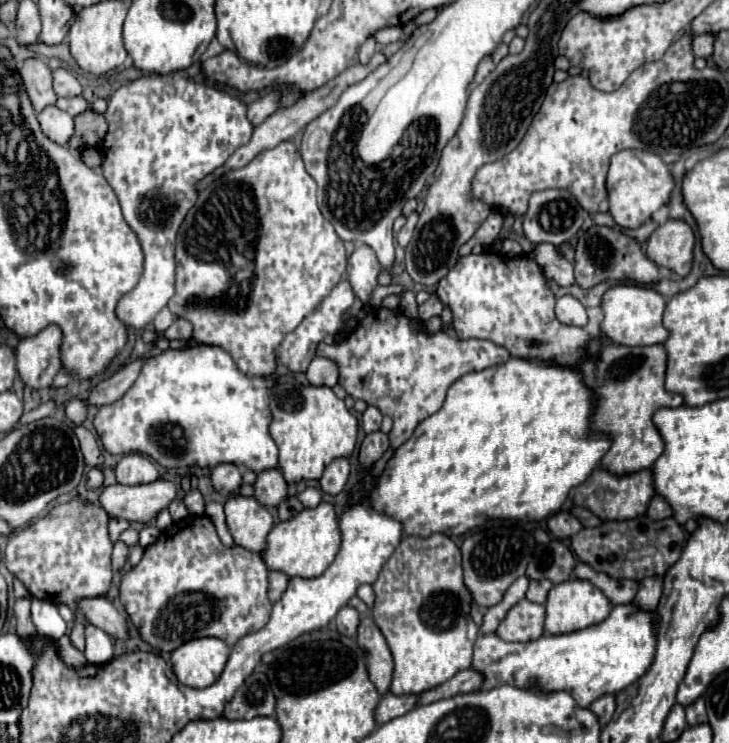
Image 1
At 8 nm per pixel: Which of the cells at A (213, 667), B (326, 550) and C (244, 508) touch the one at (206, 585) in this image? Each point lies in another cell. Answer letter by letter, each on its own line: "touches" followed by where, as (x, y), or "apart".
A: touches (202, 637)
B: touches (265, 562)
C: touches (248, 548)

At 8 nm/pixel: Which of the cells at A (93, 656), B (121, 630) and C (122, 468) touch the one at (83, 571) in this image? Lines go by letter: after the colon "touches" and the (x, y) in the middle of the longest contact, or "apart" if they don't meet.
A: touches (84, 639)
B: touches (87, 598)
C: apart

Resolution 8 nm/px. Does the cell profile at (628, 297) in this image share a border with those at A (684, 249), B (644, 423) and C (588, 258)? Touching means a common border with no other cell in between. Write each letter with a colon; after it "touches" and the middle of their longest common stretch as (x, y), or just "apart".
A: apart
B: touches (636, 345)
C: touches (631, 283)

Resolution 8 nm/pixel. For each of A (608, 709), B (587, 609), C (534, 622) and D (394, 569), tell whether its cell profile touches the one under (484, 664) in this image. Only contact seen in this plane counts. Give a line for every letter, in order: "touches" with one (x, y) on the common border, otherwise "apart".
A: touches (601, 696)
B: touches (580, 629)
C: touches (511, 641)
D: touches (473, 649)

